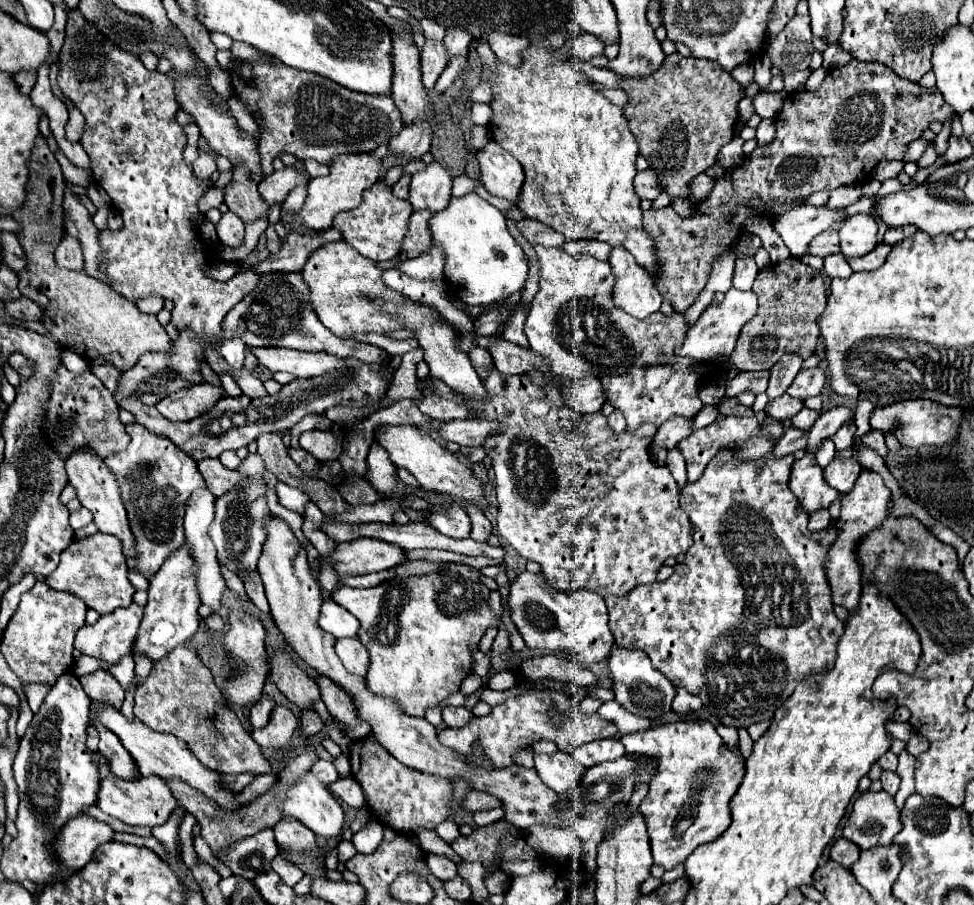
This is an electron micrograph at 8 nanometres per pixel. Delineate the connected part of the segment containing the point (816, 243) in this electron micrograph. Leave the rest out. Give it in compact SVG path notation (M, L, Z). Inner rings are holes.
M828 230L816 236L816 240L812 240L812 244L808 244L808 254L816 254L816 256L830 256L830 254L838 254L840 246L838 246L838 232L836 230Z

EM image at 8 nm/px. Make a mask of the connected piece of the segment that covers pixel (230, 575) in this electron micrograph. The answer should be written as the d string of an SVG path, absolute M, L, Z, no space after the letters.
M222 564L220 568L222 568L220 572L222 572L224 580L226 580L226 586L228 586L228 588L238 596L238 598L244 598L244 600L246 600L248 596L246 596L246 592L244 592L244 584L242 584L242 580L240 580L240 578L238 578L238 576L228 568L228 566Z

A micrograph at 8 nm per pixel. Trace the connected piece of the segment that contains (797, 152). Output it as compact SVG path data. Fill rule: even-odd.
M852 60L846 66L832 68L816 92L800 90L786 96L780 116L776 118L776 138L770 144L758 146L750 156L744 156L744 162L738 168L726 170L722 178L716 178L708 198L694 206L696 212L686 218L680 218L672 206L644 212L644 230L652 236L660 260L660 280L654 282L656 290L676 312L686 312L710 280L712 264L716 258L732 250L732 244L744 232L748 218L762 214L772 220L774 216L780 216L780 212L788 212L788 208L802 206L804 198L818 190L862 184L872 176L878 162L900 160L906 152L906 144L920 138L920 132L926 130L930 122L944 122L954 116L956 112L952 112L952 106L942 100L936 88L922 88L920 84L908 82L884 64Z

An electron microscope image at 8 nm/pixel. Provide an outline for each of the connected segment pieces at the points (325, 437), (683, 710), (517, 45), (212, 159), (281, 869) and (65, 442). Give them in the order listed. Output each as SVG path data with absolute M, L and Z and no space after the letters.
M312 430L300 434L300 446L316 460L334 460L342 452L342 438L334 436L332 432Z
M676 686L676 698L672 702L672 710L674 712L680 712L680 714L688 714L688 712L698 712L702 708L702 702L698 700L698 696L690 694L688 690L684 688L678 688Z
M490 32L488 42L494 54L508 64L520 64L520 52L530 44L526 36L508 36L504 32Z
M198 148L198 158L192 164L194 174L202 180L208 180L212 176L212 172L216 172L216 154L206 152L202 148Z
M276 856L274 860L272 860L272 870L284 880L284 884L288 884L288 886L296 886L300 880L302 880L302 876L304 876L304 872L300 872L300 868L296 868L290 860L286 860L284 856Z
M64 366L58 368L58 376L52 382L52 396L50 396L48 410L50 412L46 416L48 420L44 424L44 430L48 432L52 446L64 458L74 450L74 446L92 448L98 456L106 458L110 454L124 450L130 444L126 426L118 418L120 412L118 404L90 370L86 370L84 374L72 374Z

